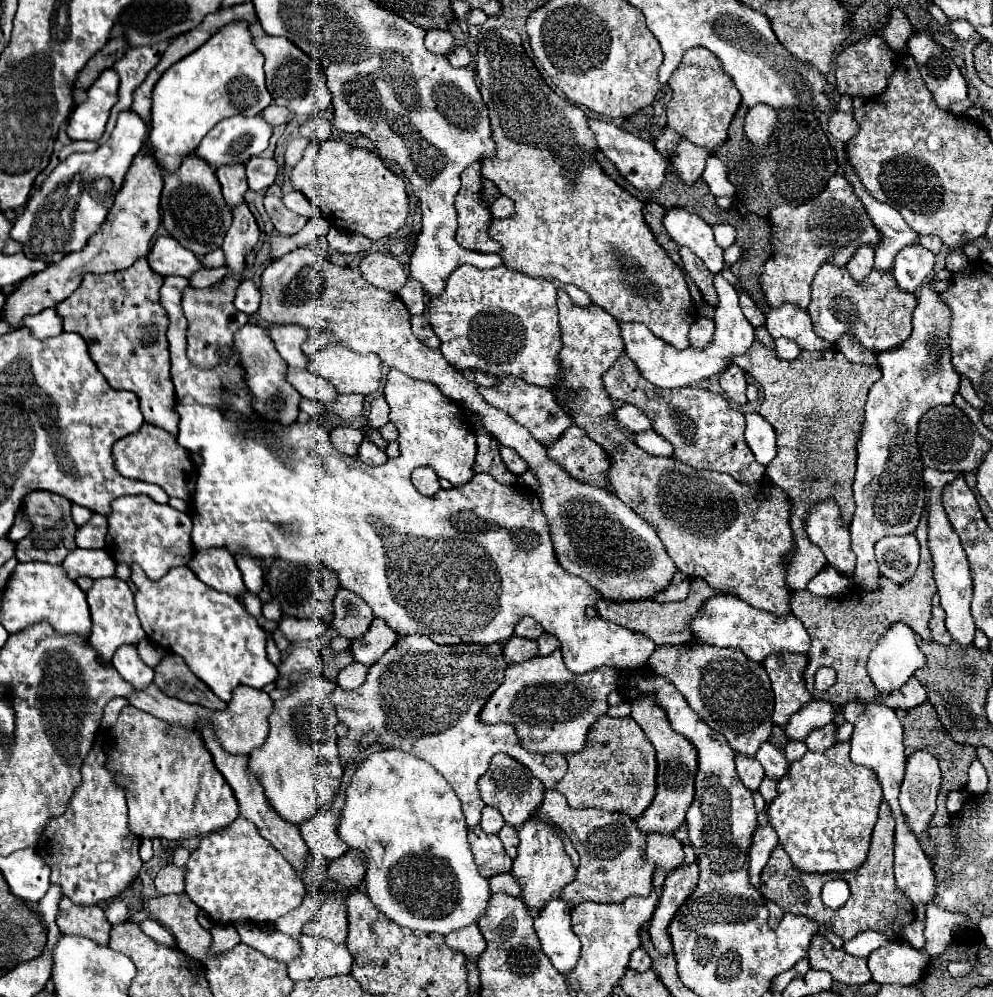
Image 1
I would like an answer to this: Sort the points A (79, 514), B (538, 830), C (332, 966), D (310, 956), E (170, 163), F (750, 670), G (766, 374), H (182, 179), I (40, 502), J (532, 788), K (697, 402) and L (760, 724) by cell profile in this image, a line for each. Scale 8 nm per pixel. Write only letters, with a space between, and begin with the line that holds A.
A
B
C D
E
F L
G
H
I
J
K

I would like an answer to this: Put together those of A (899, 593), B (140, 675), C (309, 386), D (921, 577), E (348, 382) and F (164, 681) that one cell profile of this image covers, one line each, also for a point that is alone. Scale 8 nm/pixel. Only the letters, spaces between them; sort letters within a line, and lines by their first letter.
A D
B
C
E
F

